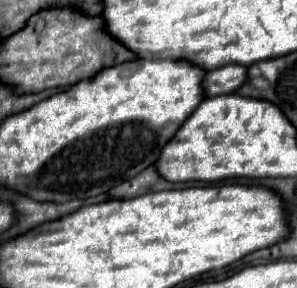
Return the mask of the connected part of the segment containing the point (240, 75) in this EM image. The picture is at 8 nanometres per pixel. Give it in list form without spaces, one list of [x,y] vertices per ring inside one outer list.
[[[220,66],[206,74],[204,92],[206,96],[236,92],[246,82],[248,70],[244,66]]]

